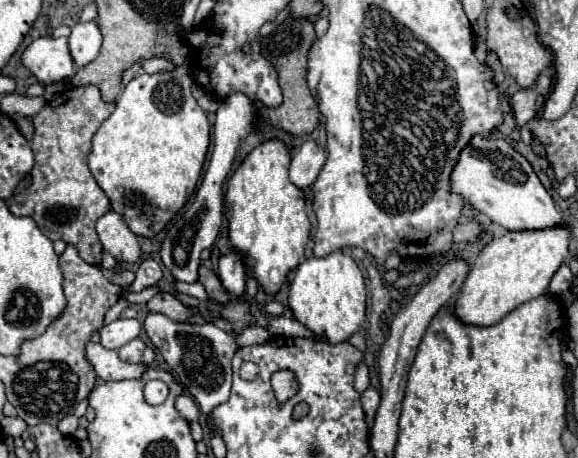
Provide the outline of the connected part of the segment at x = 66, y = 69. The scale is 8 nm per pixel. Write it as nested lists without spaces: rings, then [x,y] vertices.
[[[36,38],[22,54],[22,62],[40,84],[54,84],[74,76],[68,38]]]

